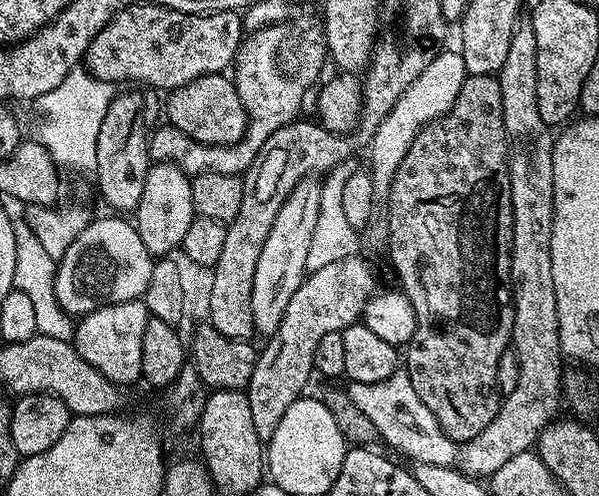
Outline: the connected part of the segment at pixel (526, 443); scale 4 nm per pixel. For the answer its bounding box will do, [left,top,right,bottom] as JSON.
[458,16,566,480]

